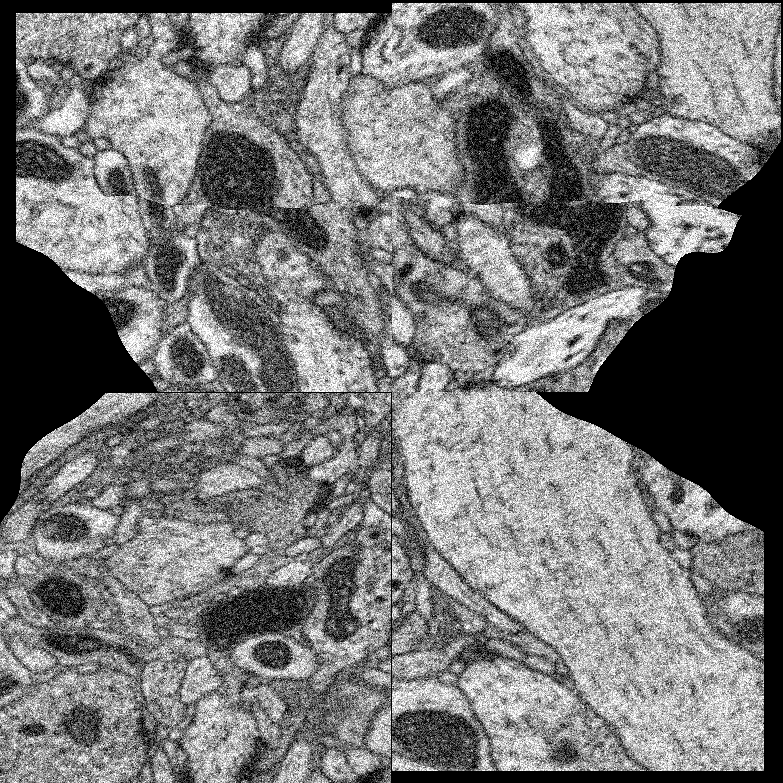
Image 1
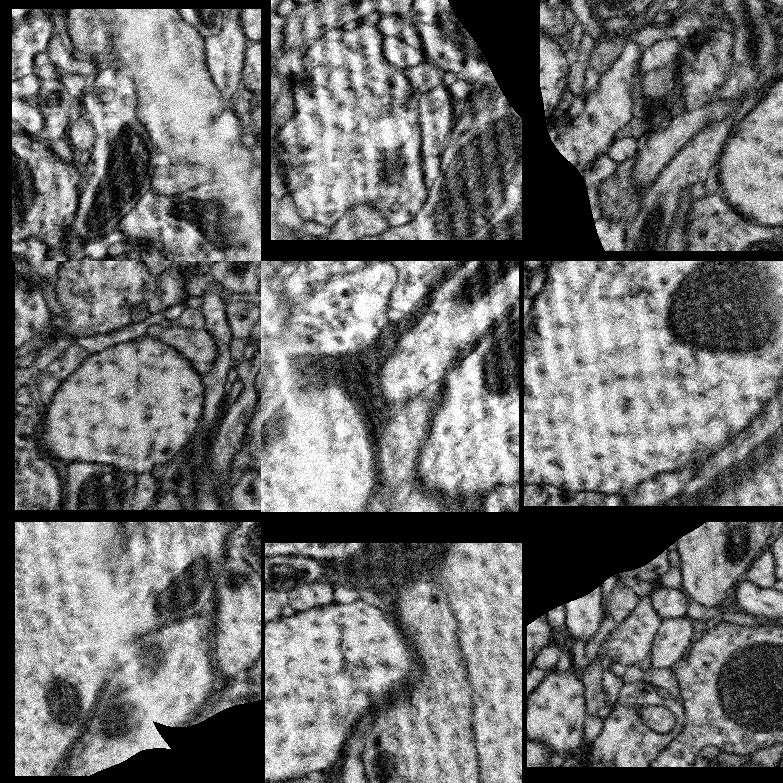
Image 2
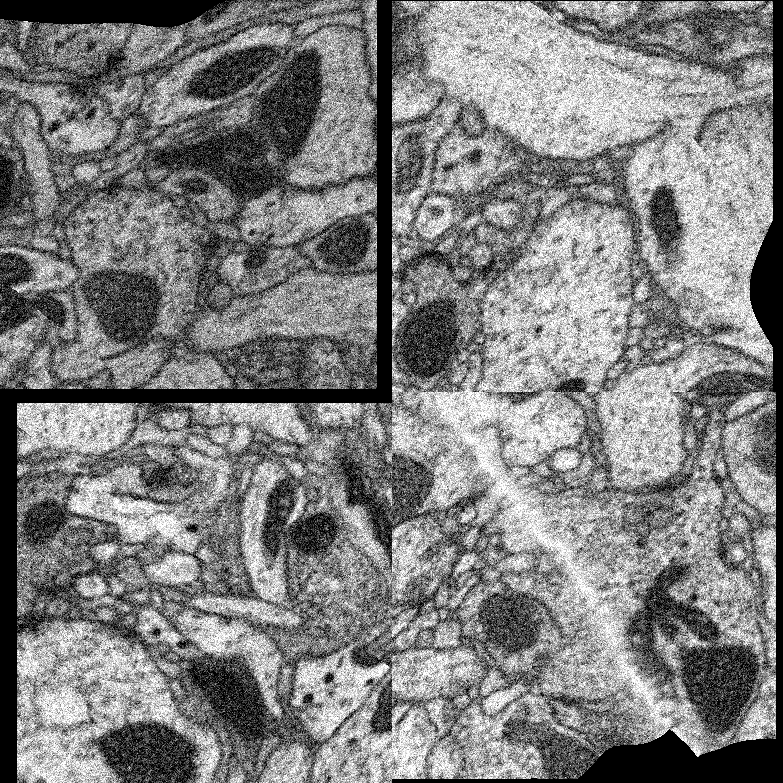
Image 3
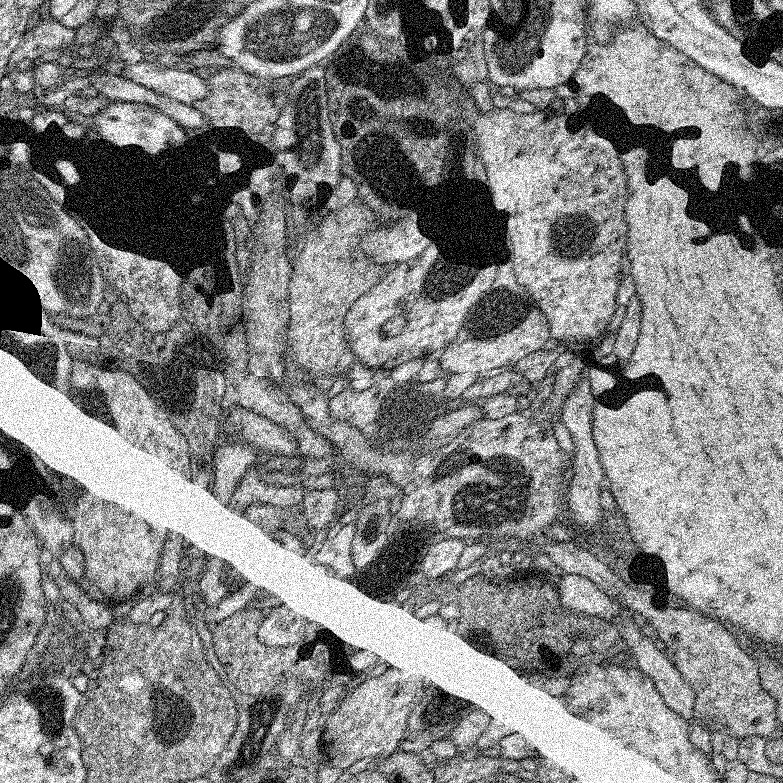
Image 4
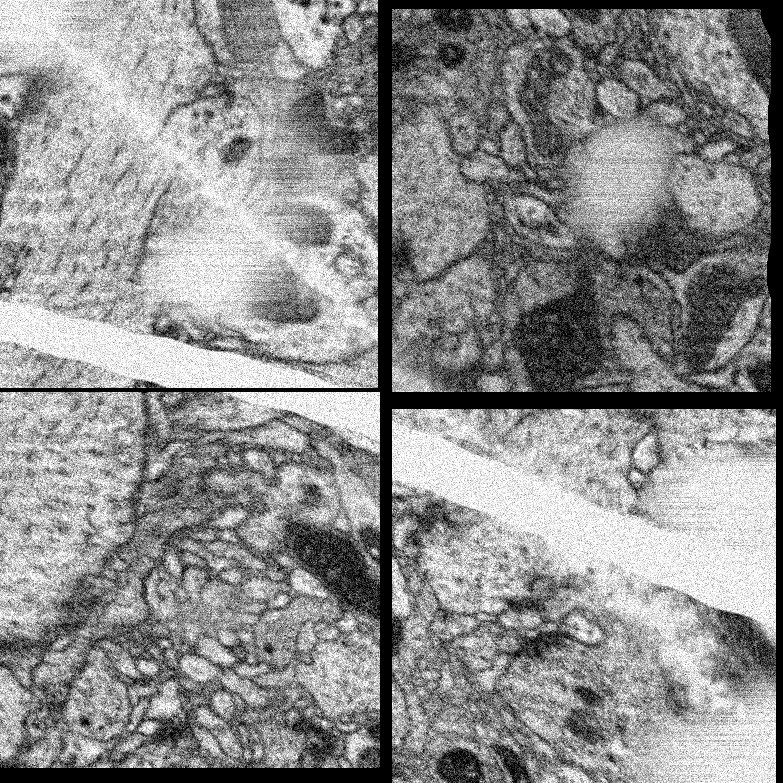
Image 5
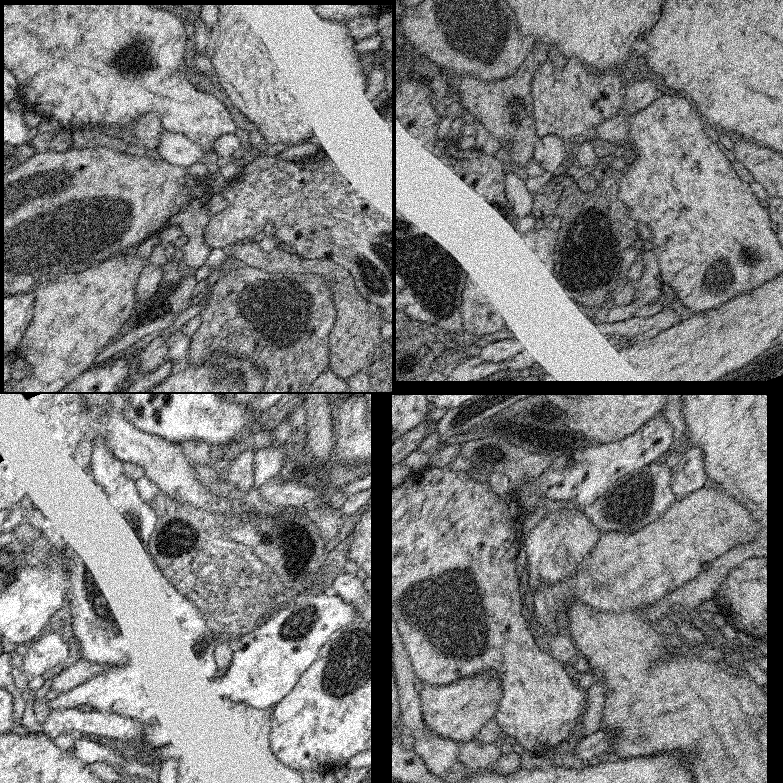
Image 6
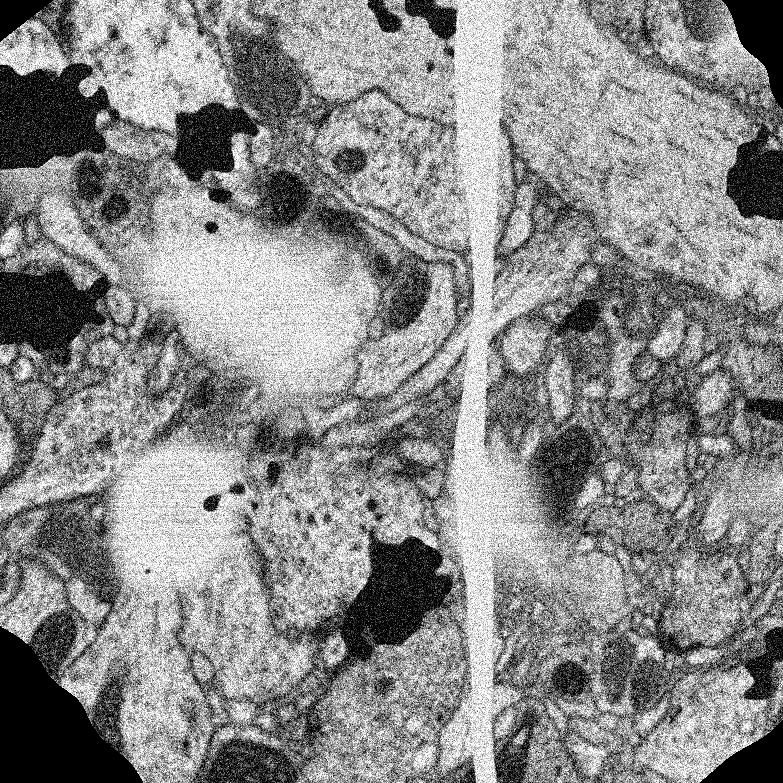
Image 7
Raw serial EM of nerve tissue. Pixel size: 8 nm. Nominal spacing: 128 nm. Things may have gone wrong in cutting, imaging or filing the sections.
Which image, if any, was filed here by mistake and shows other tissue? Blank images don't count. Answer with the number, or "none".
2

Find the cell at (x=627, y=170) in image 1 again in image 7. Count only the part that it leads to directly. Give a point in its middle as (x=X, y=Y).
(x=262, y=141)

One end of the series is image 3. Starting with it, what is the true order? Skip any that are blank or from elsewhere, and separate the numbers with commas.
3, 6, 4, 1, 5, 7

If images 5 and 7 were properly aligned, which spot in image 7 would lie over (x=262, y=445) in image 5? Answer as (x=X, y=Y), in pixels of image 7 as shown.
(x=536, y=344)

